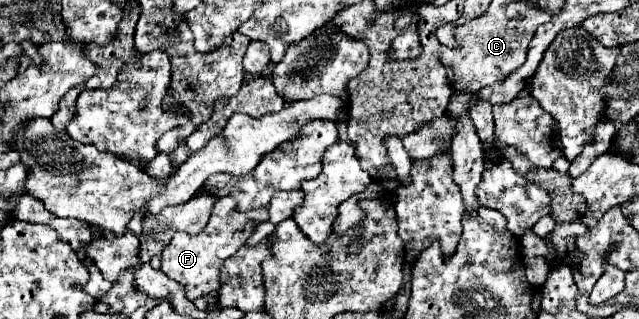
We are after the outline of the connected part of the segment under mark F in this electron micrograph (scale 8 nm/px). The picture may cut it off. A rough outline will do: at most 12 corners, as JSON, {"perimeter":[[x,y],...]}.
{"perimeter":[[220,198],[200,234],[174,234],[162,272],[188,300],[216,298],[224,260],[262,212]]}

